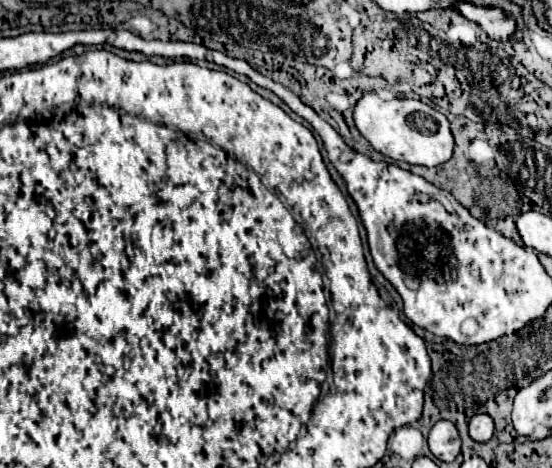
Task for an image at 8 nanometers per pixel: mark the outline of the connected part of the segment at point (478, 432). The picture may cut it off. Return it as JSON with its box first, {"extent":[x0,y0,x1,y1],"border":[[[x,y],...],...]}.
{"extent":[469,413,493,443],"border":[[[485,413],[473,415],[469,421],[469,435],[473,441],[479,441],[479,443],[489,441],[493,435],[493,419]]]}

